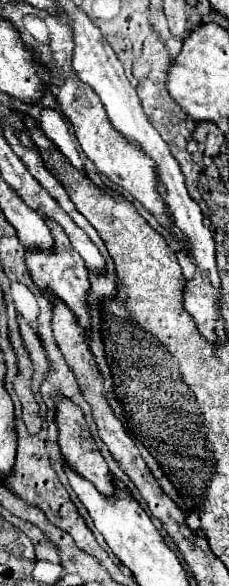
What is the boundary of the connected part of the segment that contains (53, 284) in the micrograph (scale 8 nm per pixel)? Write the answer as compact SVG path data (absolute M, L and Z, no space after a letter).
M47 220L47 226L51 228L51 234L55 238L55 246L51 252L41 252L41 250L33 250L33 252L27 252L25 256L25 262L27 262L27 268L33 276L33 282L41 288L41 294L45 296L55 296L59 300L63 300L77 316L81 328L85 332L89 332L89 326L91 326L91 316L89 316L89 306L87 306L87 292L91 288L89 284L89 272L85 268L85 262L83 258L73 250L69 238L63 234L61 226L53 220Z

